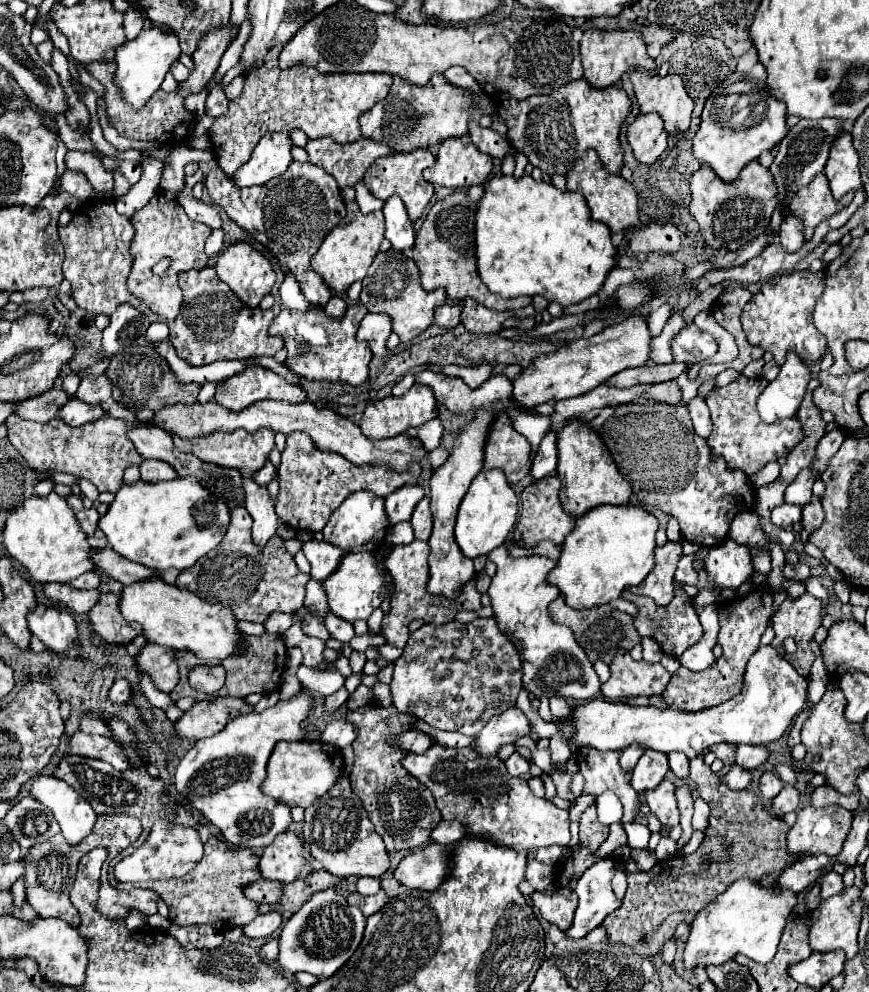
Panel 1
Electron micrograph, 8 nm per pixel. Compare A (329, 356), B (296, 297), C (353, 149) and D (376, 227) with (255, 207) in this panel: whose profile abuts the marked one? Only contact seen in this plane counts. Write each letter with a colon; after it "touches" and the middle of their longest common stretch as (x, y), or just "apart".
A: touches (316, 306)
B: touches (298, 287)
C: touches (327, 173)
D: touches (319, 247)

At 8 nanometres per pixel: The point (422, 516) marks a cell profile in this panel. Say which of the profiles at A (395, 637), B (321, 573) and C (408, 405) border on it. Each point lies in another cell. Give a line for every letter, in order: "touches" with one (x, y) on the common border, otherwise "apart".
A: touches (421, 539)
B: apart
C: apart

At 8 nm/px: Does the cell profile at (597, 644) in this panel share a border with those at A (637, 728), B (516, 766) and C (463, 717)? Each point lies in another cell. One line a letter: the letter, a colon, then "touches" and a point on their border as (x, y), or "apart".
A: apart
B: apart
C: apart

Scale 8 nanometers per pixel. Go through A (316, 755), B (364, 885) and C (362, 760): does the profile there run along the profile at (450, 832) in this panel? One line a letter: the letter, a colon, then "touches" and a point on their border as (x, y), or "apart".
A: apart
B: apart
C: touches (433, 829)

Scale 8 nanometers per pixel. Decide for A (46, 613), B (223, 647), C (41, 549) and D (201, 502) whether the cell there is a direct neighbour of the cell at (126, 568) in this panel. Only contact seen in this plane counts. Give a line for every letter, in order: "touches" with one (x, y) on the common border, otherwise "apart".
A: apart
B: touches (142, 580)
C: touches (92, 559)
D: touches (132, 560)

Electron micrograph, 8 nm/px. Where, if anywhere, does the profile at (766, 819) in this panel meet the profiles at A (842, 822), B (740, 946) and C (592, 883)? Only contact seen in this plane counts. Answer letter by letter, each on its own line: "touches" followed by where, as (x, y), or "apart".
A: touches (787, 845)
B: touches (733, 882)
C: touches (611, 913)

